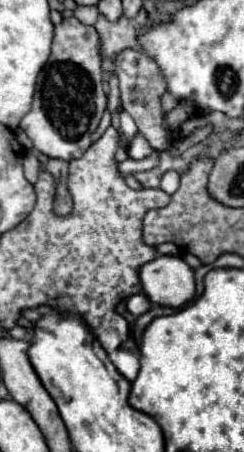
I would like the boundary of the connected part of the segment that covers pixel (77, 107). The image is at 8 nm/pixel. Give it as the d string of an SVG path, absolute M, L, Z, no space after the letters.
M75 16L63 18L63 22L55 26L51 56L39 74L33 108L23 116L19 126L39 152L69 162L91 146L91 134L105 112L105 104L99 36L93 26L79 22Z

